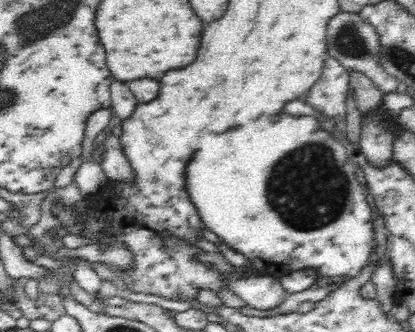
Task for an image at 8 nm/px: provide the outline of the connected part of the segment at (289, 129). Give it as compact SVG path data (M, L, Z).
M280 113L234 126L218 136L216 146L194 152L184 168L184 190L196 206L200 222L240 252L259 275L281 279L310 269L318 278L358 277L374 252L375 209L366 200L361 170L351 161L352 150L338 133L336 128L326 130L310 114Z

